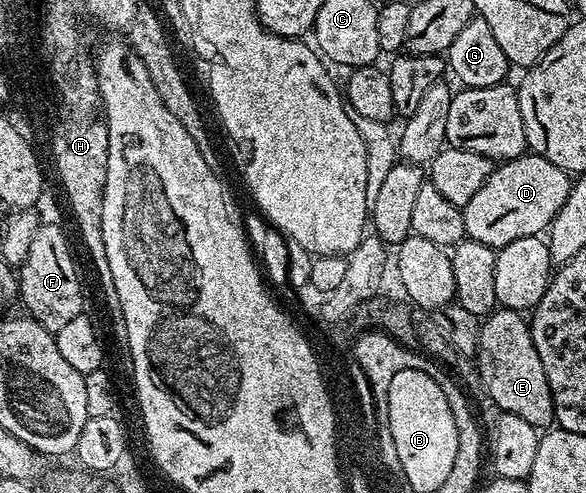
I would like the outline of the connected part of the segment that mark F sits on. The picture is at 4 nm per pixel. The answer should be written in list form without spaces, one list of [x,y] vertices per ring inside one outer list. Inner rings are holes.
[[[39,224],[28,255],[16,273],[18,297],[26,304],[25,312],[43,325],[50,333],[57,335],[76,315],[84,312],[82,306],[82,281],[78,278],[78,265],[70,250],[70,241],[58,225]]]

